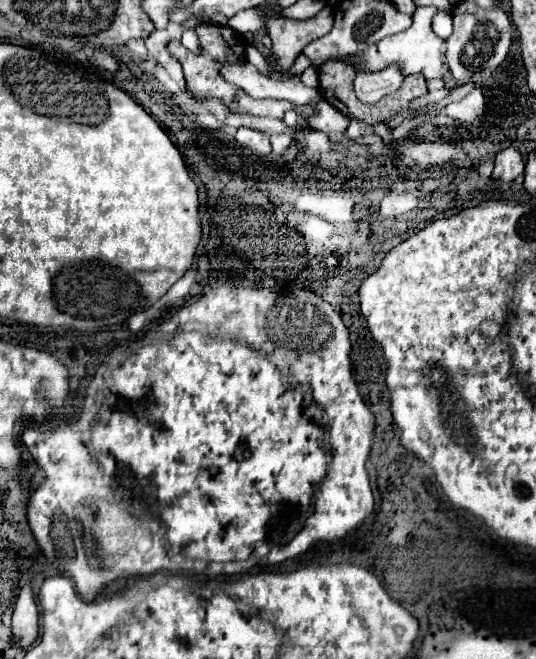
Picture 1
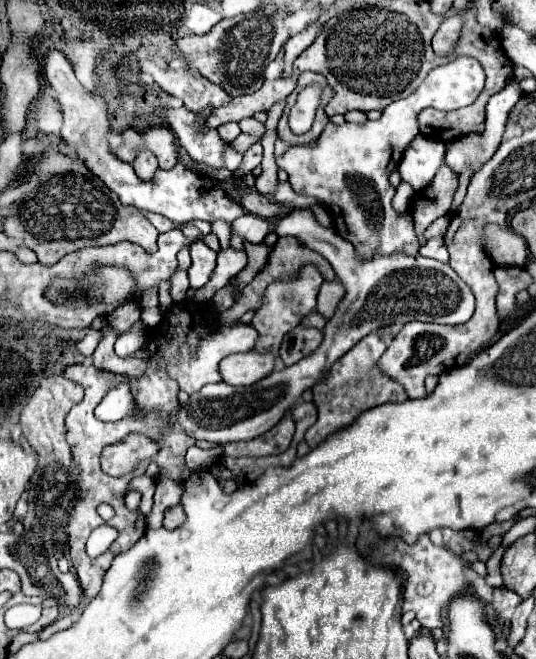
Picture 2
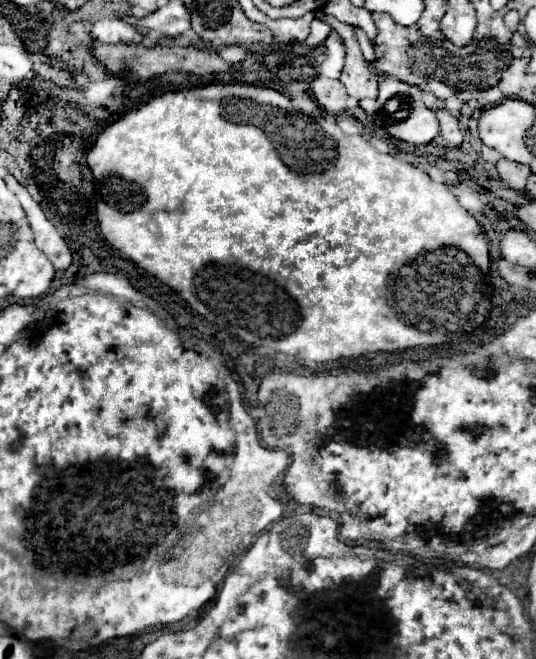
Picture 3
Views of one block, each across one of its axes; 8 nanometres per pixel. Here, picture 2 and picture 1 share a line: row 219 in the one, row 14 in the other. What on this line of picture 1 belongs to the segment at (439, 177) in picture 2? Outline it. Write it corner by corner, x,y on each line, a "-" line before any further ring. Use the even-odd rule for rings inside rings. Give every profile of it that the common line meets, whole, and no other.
420,6
414,12
412,26
406,32
384,38
382,42
376,42
374,46
368,46
366,50
362,50
362,54
354,54
354,56
346,58
344,62
352,64
360,70
366,70
366,72
378,72
378,70
384,70
386,66
398,66
404,76
424,74
426,78
440,78
442,70
444,70
444,62
442,62
444,40
432,32
432,18
436,14
438,14
438,10
434,6

